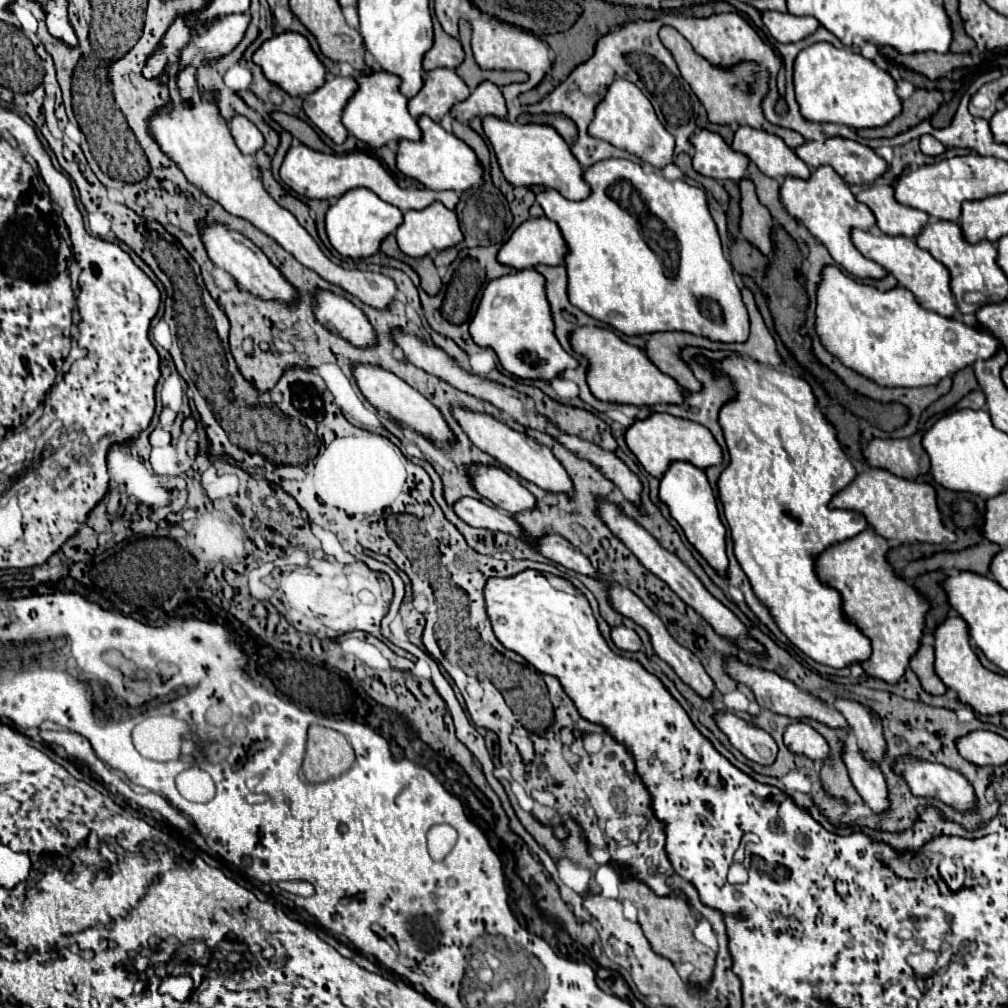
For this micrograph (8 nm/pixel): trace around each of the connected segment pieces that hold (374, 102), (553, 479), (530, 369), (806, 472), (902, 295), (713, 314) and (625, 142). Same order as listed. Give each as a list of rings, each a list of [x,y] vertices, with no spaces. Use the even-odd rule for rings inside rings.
[[[373,69],[371,73],[357,73],[355,81],[357,89],[343,107],[341,115],[341,121],[349,133],[353,133],[357,139],[369,143],[375,149],[385,145],[387,141],[399,141],[399,139],[417,141],[421,137],[417,121],[407,111],[407,97],[399,93],[401,81],[395,75],[381,69]]]
[[[461,407],[453,409],[455,419],[459,421],[459,425],[463,427],[463,431],[467,433],[467,437],[485,453],[489,453],[491,457],[495,457],[503,467],[509,467],[511,471],[515,471],[521,479],[531,481],[535,485],[539,485],[541,489],[549,491],[549,493],[573,493],[573,483],[569,481],[569,475],[565,471],[565,467],[555,459],[555,455],[543,447],[541,443],[537,443],[535,439],[527,437],[525,433],[513,431],[511,427],[507,427],[505,423],[493,419],[491,415],[481,415],[481,413],[473,413]]]
[[[521,269],[487,283],[477,313],[469,323],[469,333],[479,347],[491,347],[505,371],[521,379],[557,377],[577,361],[563,351],[553,335],[553,321],[545,297],[545,279],[535,269]]]
[[[699,355],[701,365],[709,365],[713,373],[725,373],[733,381],[733,391],[737,397],[729,405],[721,407],[719,425],[729,451],[729,465],[721,471],[717,479],[719,499],[723,503],[723,513],[731,529],[735,557],[745,571],[753,593],[769,609],[773,621],[781,633],[799,647],[807,657],[829,667],[847,667],[851,663],[861,663],[871,655],[869,639],[851,625],[841,613],[841,597],[835,589],[825,587],[815,577],[815,557],[833,543],[855,537],[867,527],[863,515],[855,511],[831,511],[827,505],[831,497],[855,479],[855,467],[847,461],[833,425],[829,425],[821,411],[817,411],[817,399],[811,387],[801,377],[783,373],[771,367],[759,367],[753,359],[727,357],[723,361],[709,361]]]
[[[825,265],[821,271],[821,281],[817,285],[817,305],[815,305],[815,333],[821,345],[837,357],[847,369],[871,379],[879,387],[923,387],[935,385],[943,377],[965,369],[977,359],[989,359],[997,351],[997,339],[989,333],[977,331],[955,317],[941,317],[933,311],[923,309],[913,301],[913,295],[905,287],[893,287],[881,291],[875,285],[865,285],[853,281],[835,265]]]
[[[627,159],[599,161],[583,171],[583,179],[591,187],[587,199],[569,201],[553,189],[537,195],[545,217],[555,221],[563,233],[567,245],[567,295],[575,307],[625,335],[689,331],[725,343],[747,339],[747,309],[741,301],[731,263],[723,255],[715,221],[707,209],[707,195],[701,187],[689,185],[683,179],[667,181],[659,173],[645,173]]]
[[[617,79],[613,81],[613,85],[609,85],[605,99],[595,109],[595,119],[589,125],[589,135],[607,141],[619,149],[625,149],[627,153],[637,155],[641,161],[651,163],[655,169],[673,163],[673,147],[675,147],[673,135],[665,131],[649,99],[631,81]]]

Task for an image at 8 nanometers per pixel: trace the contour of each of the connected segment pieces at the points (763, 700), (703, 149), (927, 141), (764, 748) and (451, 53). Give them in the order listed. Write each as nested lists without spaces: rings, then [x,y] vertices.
[[[727,659],[725,671],[727,671],[733,679],[737,679],[737,681],[749,685],[749,687],[753,689],[753,693],[755,693],[757,703],[759,703],[763,709],[771,709],[773,713],[779,713],[779,715],[785,715],[785,717],[791,717],[791,719],[797,719],[797,721],[801,721],[801,719],[815,719],[815,721],[819,721],[819,723],[825,725],[825,727],[849,731],[849,723],[845,721],[845,717],[841,717],[841,713],[837,713],[835,707],[827,705],[825,701],[821,701],[819,697],[815,697],[815,695],[811,695],[811,693],[801,691],[801,689],[795,687],[791,681],[779,677],[779,675],[773,673],[773,671],[763,671],[763,669],[751,667],[751,665],[743,665],[743,663],[735,661],[735,659]]]
[[[699,129],[689,141],[695,149],[693,169],[697,173],[719,181],[739,181],[747,173],[747,157],[743,153],[733,151],[717,133]]]
[[[923,135],[923,137],[919,139],[919,145],[921,145],[921,151],[923,151],[925,155],[939,155],[939,153],[945,151],[945,145],[939,143],[933,135]]]
[[[725,713],[717,715],[719,729],[729,737],[731,745],[737,747],[747,759],[759,763],[759,765],[773,765],[777,759],[777,743],[771,739],[769,733],[765,733],[759,727],[753,727],[745,723],[743,719]]]
[[[435,23],[435,37],[433,47],[423,57],[423,69],[435,69],[435,67],[447,67],[457,69],[463,61],[463,49],[461,43],[453,37],[449,37],[437,23]]]

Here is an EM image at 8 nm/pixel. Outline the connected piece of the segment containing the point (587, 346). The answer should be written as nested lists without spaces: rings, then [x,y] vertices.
[[[581,327],[569,335],[573,351],[589,361],[587,383],[591,393],[601,401],[629,403],[629,405],[657,405],[657,403],[681,403],[683,389],[669,377],[663,375],[645,355],[643,349],[633,347],[619,339],[609,329]]]

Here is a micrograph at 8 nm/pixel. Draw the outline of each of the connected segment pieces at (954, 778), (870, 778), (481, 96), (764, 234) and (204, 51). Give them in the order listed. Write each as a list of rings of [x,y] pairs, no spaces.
[[[903,757],[895,771],[907,781],[915,797],[937,799],[959,813],[973,813],[977,809],[977,797],[969,781],[945,765]]]
[[[845,749],[843,761],[849,769],[849,777],[863,797],[863,801],[871,807],[873,813],[885,813],[889,809],[889,791],[885,789],[885,777],[877,765],[869,763],[861,751]]]
[[[483,81],[471,91],[471,95],[465,101],[455,103],[449,115],[461,123],[469,123],[475,115],[481,115],[481,117],[493,115],[501,119],[507,115],[507,107],[505,107],[501,89],[489,81]]]
[[[739,181],[741,187],[741,221],[739,229],[743,237],[755,245],[763,255],[771,255],[773,245],[769,239],[769,231],[773,227],[773,219],[769,211],[759,203],[755,195],[755,187],[751,181]]]
[[[245,13],[225,15],[217,21],[217,25],[211,25],[205,35],[199,35],[199,39],[181,51],[179,67],[199,65],[201,59],[217,59],[229,53],[241,41],[247,25],[249,17]]]

